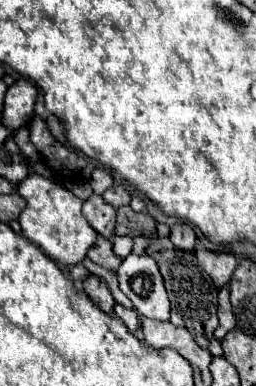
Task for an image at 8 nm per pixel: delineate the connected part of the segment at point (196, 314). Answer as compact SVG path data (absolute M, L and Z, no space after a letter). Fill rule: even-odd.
M168 238L150 240L150 246L146 248L146 254L152 256L158 262L158 266L160 266L160 272L162 272L164 282L166 282L166 290L168 290L172 312L182 316L182 320L186 324L186 330L190 330L190 334L194 336L198 346L208 348L208 342L210 342L210 338L212 338L212 334L214 334L214 330L218 326L218 316L216 316L218 290L214 288L212 280L198 266L198 262L196 262L192 252L184 254L184 252L176 250Z

